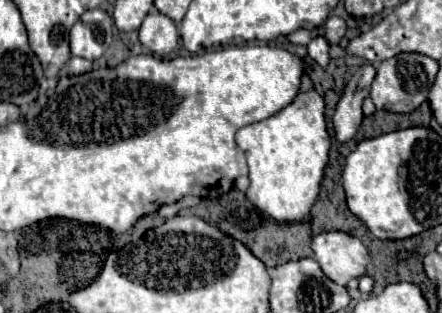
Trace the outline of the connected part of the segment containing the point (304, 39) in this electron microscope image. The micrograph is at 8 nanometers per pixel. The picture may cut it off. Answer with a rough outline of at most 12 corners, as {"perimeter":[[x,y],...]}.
{"perimeter":[[322,27],[314,31],[298,29],[286,39],[294,45],[306,45],[312,37],[322,35]]}

